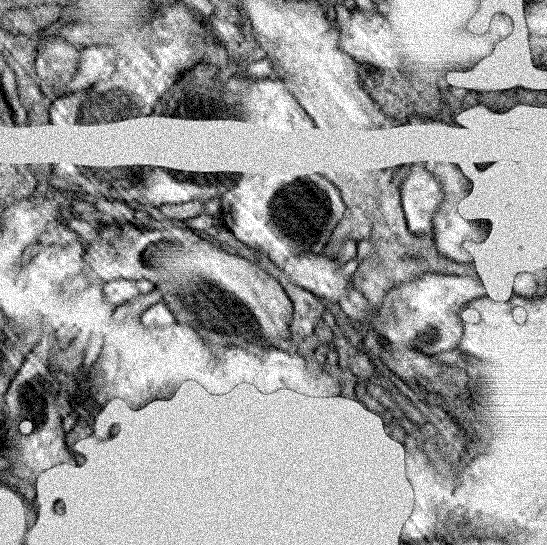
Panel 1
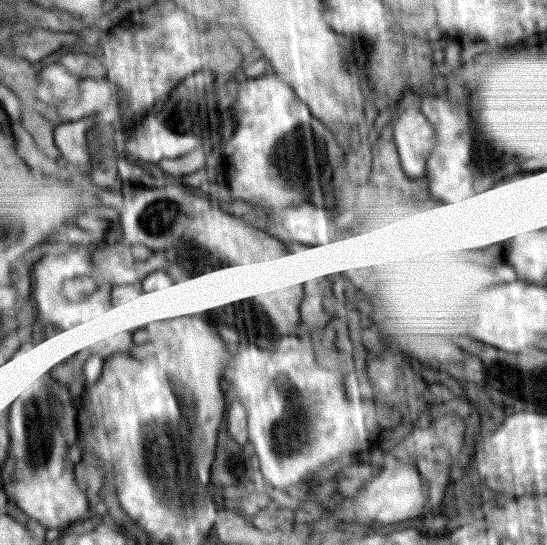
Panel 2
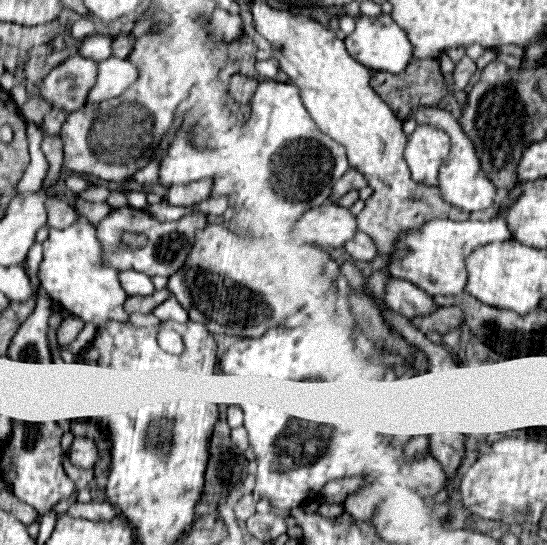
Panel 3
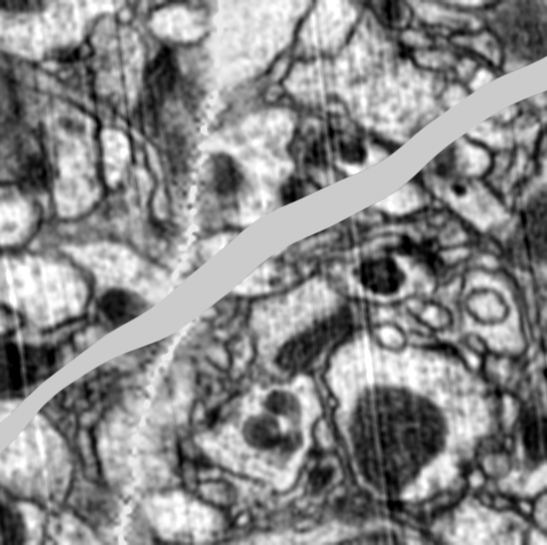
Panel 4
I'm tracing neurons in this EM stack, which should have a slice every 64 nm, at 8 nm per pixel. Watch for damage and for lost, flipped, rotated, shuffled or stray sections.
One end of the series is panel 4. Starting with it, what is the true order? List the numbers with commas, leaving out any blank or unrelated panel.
4, 2, 1, 3

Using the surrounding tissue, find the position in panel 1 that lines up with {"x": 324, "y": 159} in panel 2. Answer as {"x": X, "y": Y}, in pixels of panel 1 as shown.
{"x": 326, "y": 211}

